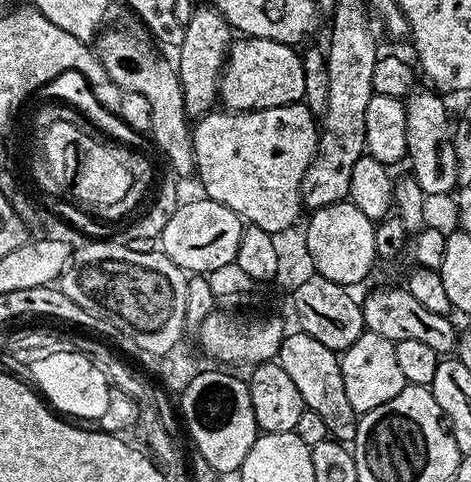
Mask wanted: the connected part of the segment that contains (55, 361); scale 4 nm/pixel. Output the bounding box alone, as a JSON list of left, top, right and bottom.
[28,347,112,423]

